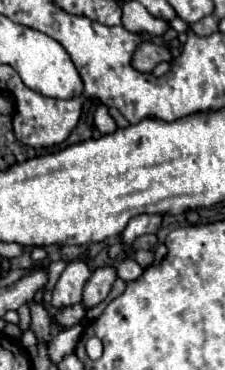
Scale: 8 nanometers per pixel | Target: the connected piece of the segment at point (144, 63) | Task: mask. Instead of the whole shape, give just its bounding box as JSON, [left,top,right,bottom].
[132,42,172,72]

